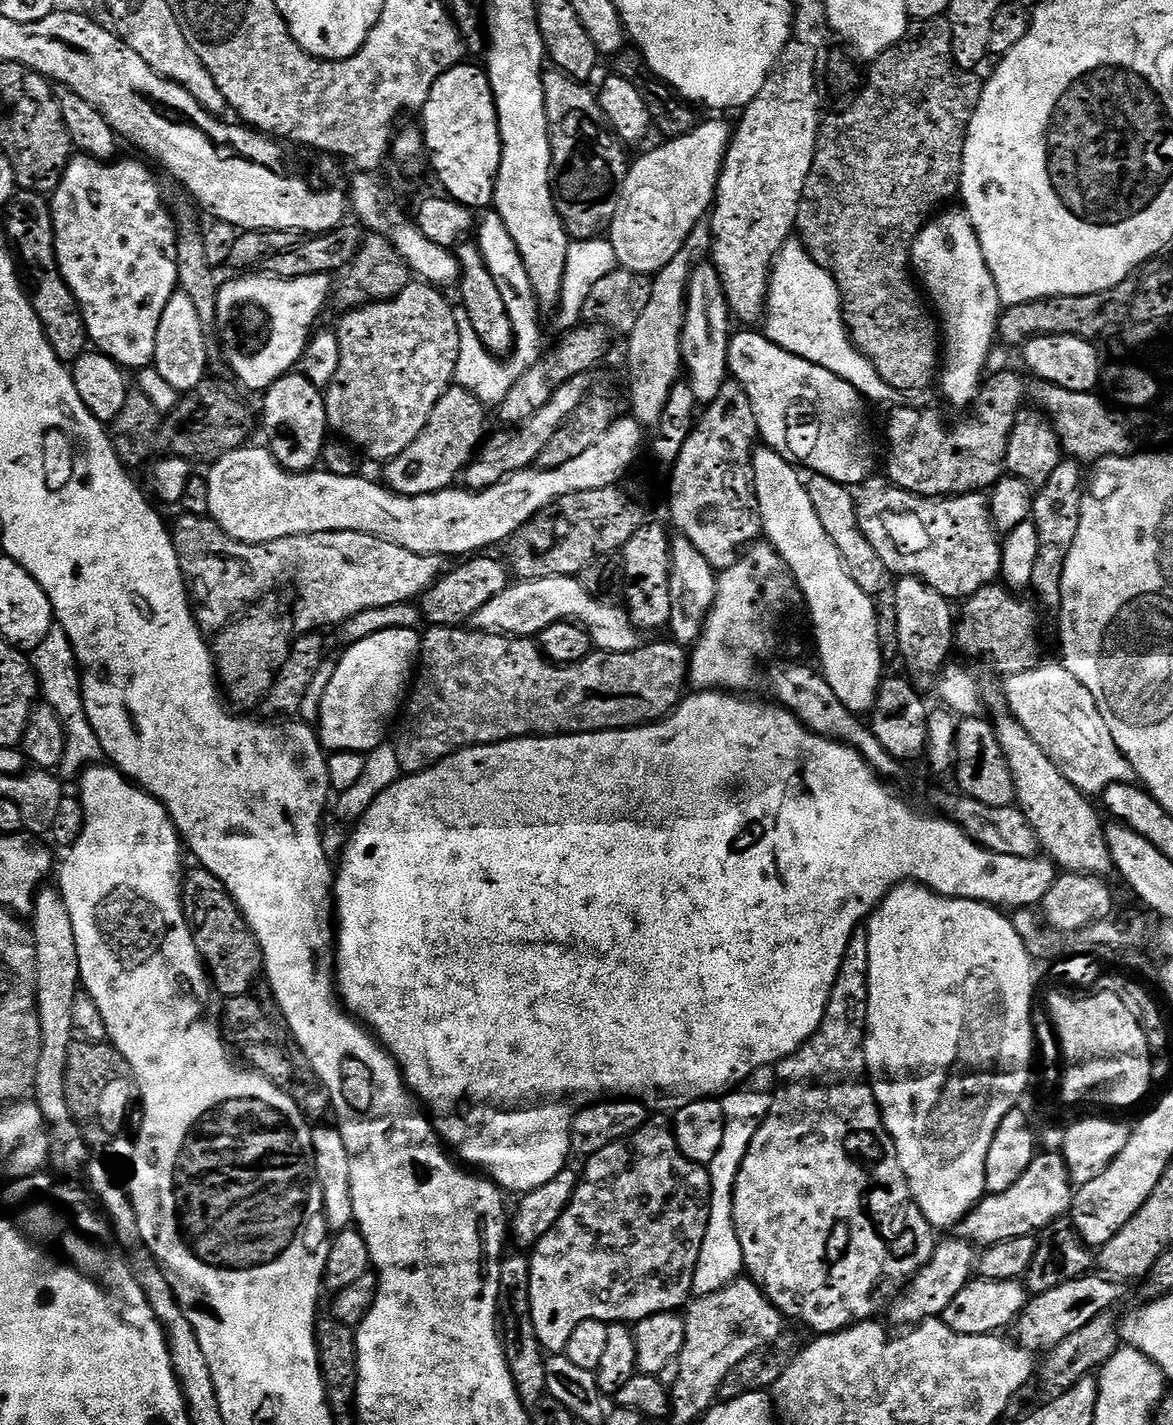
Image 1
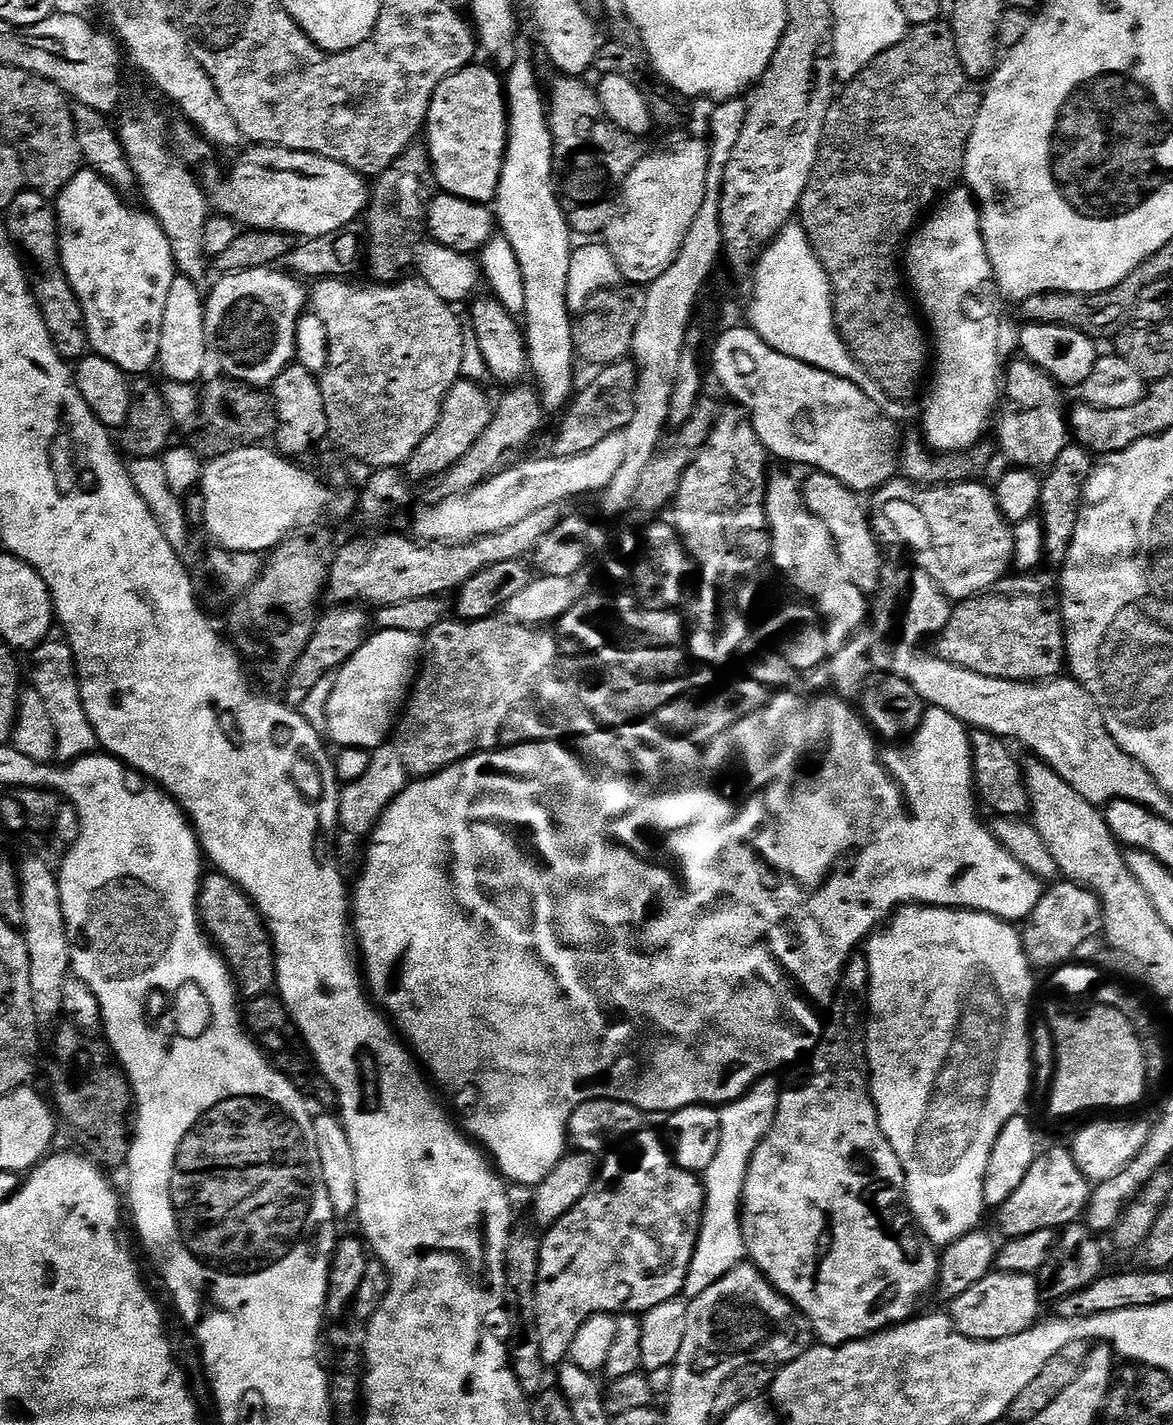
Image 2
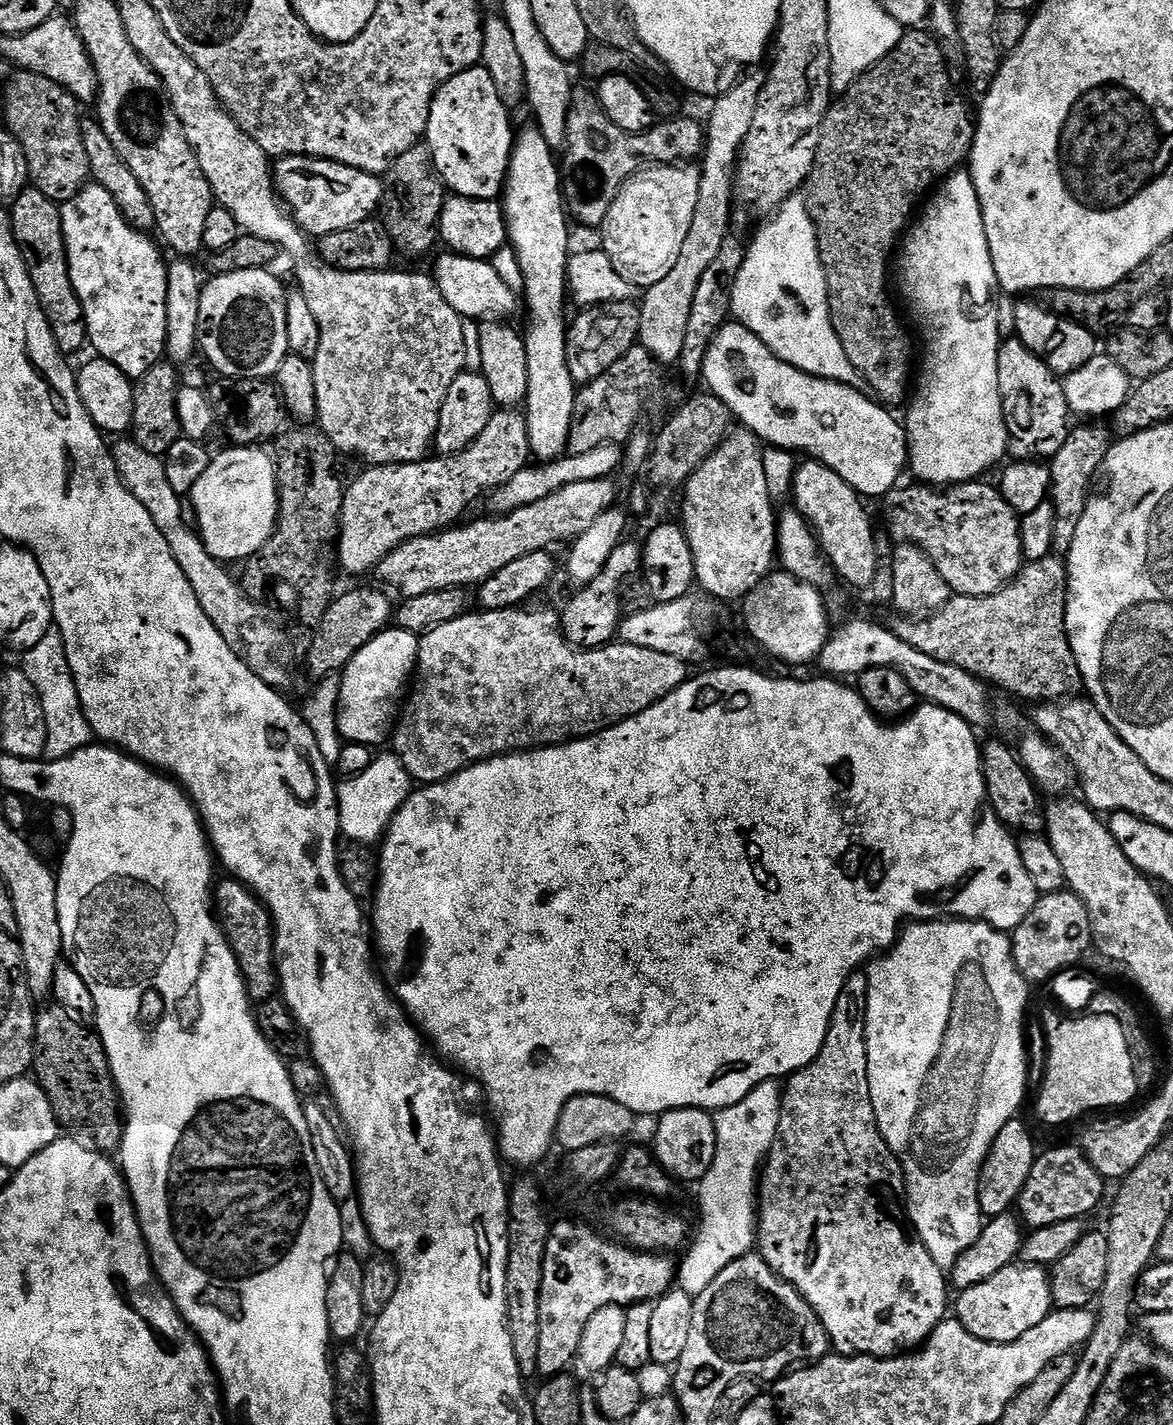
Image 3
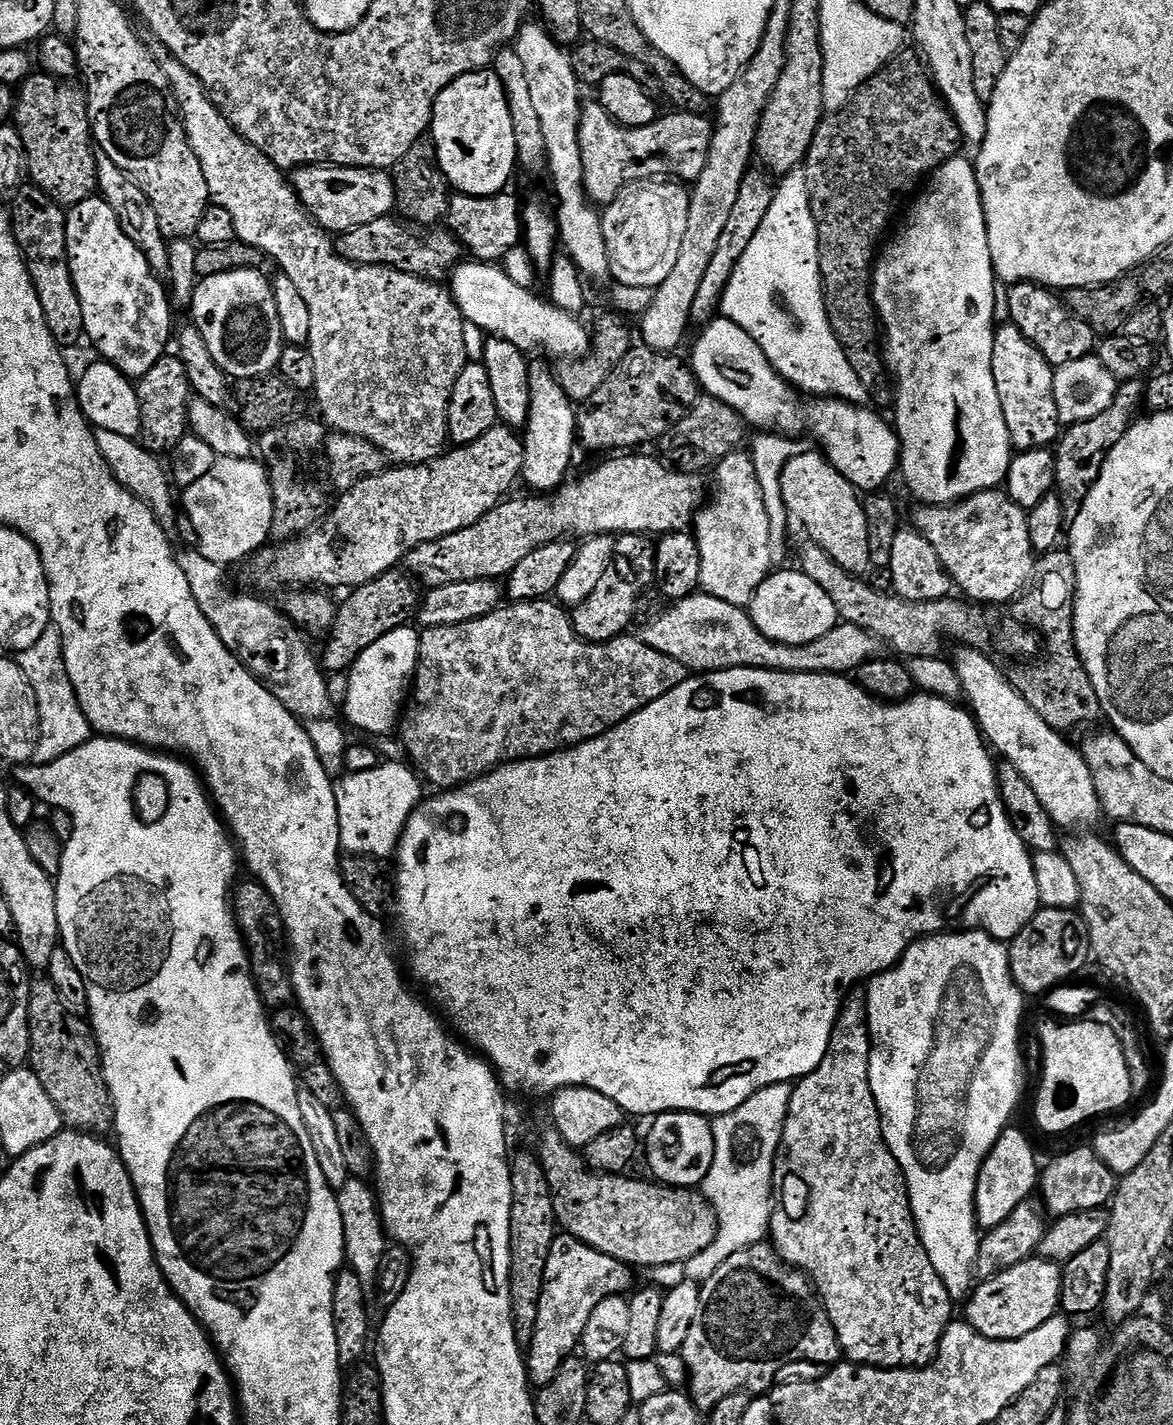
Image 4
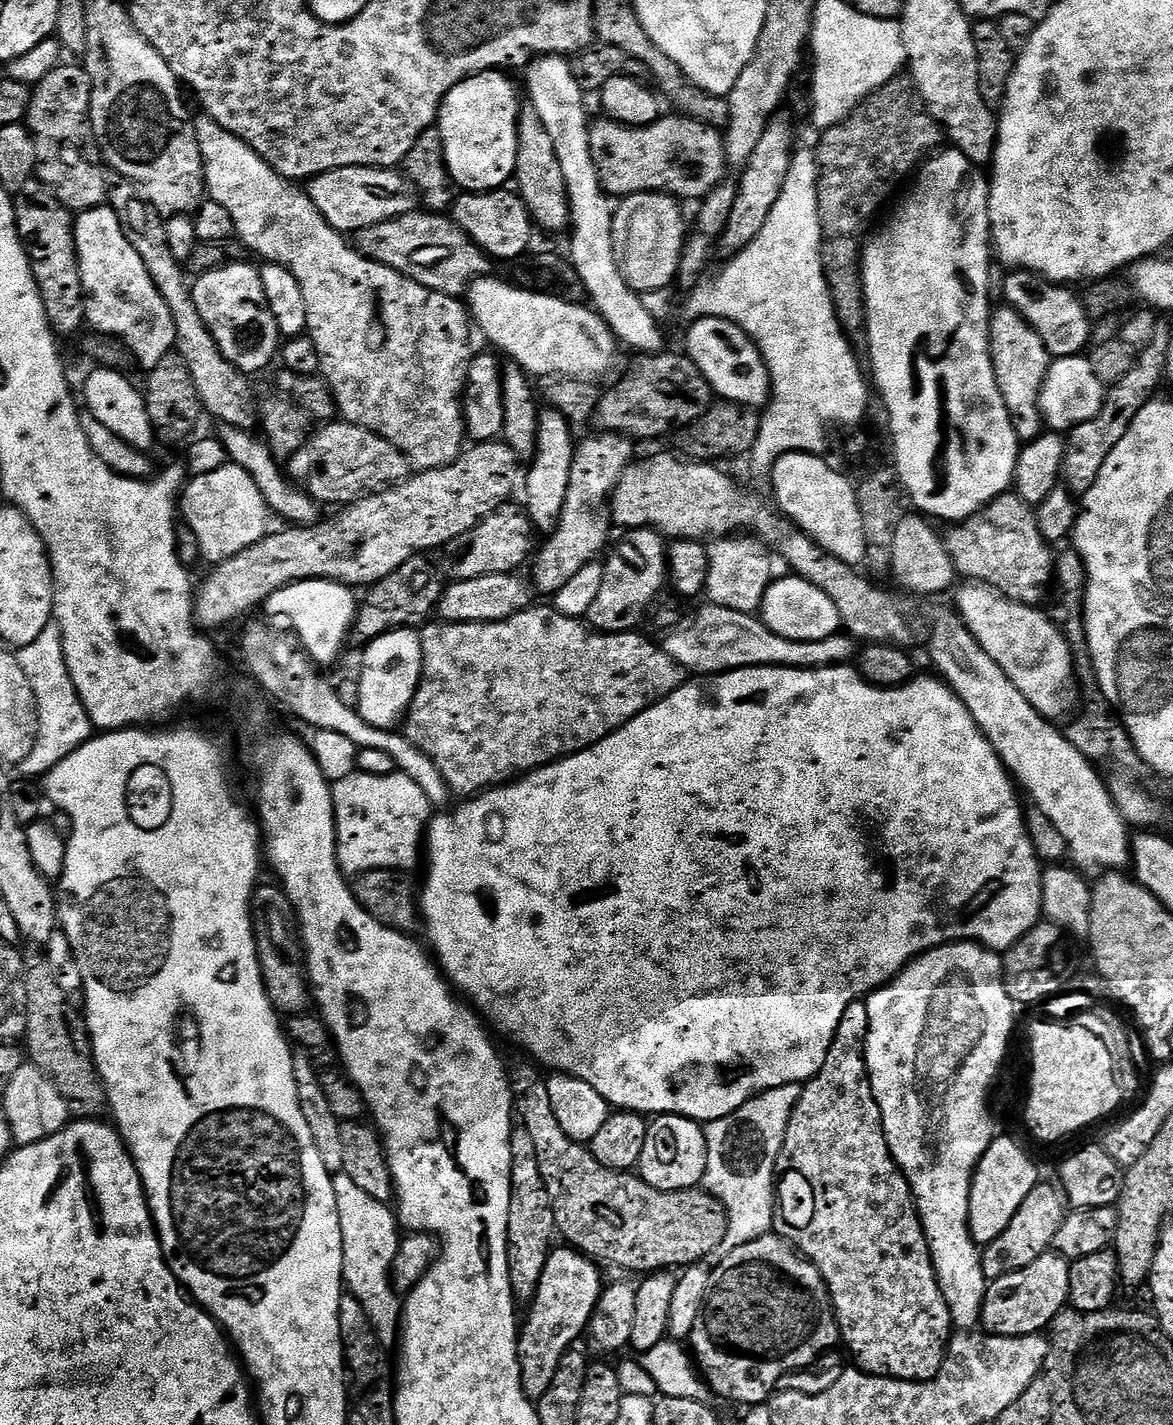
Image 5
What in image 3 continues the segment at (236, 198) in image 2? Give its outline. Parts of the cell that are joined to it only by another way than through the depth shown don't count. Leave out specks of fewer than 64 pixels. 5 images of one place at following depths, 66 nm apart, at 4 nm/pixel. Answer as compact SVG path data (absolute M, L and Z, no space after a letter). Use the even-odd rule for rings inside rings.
M315 156L277 159L274 164L274 183L292 217L312 238L338 230L350 230L373 219L384 198L384 182L379 175L333 160L318 160Z

